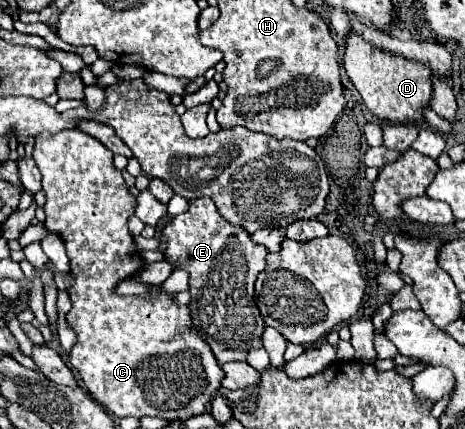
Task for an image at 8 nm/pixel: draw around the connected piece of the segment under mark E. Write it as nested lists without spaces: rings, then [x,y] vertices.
[[[196,198],[196,200],[190,200],[190,208],[184,212],[184,214],[178,214],[174,216],[166,228],[164,228],[164,236],[168,240],[168,248],[166,248],[166,262],[172,264],[174,268],[182,268],[188,272],[190,276],[190,316],[192,316],[192,328],[198,332],[198,336],[212,348],[216,360],[220,364],[226,364],[226,362],[234,362],[234,360],[240,360],[240,362],[246,362],[248,358],[248,352],[252,348],[262,348],[262,332],[266,328],[262,316],[260,316],[260,310],[254,302],[254,282],[256,282],[256,276],[264,270],[266,266],[266,248],[252,242],[250,234],[246,230],[242,230],[240,226],[234,226],[230,222],[226,222],[214,202],[210,198]]]

